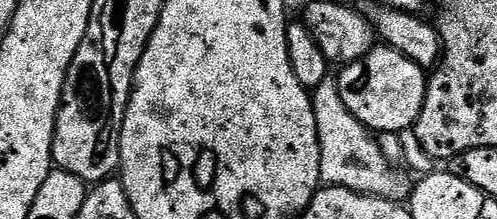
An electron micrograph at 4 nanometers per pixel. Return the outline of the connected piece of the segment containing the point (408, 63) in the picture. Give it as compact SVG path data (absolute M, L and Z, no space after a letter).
M375 44L360 60L341 67L339 74L342 75L337 75L336 78L338 91L340 98L344 100L344 104L348 108L348 112L352 112L352 116L356 116L356 120L360 120L360 124L364 124L366 129L375 135L401 135L405 132L404 130L409 131L418 121L420 112L424 108L428 74L421 66L417 66L412 60L408 60L408 56L404 56L399 50L393 50L385 44Z

